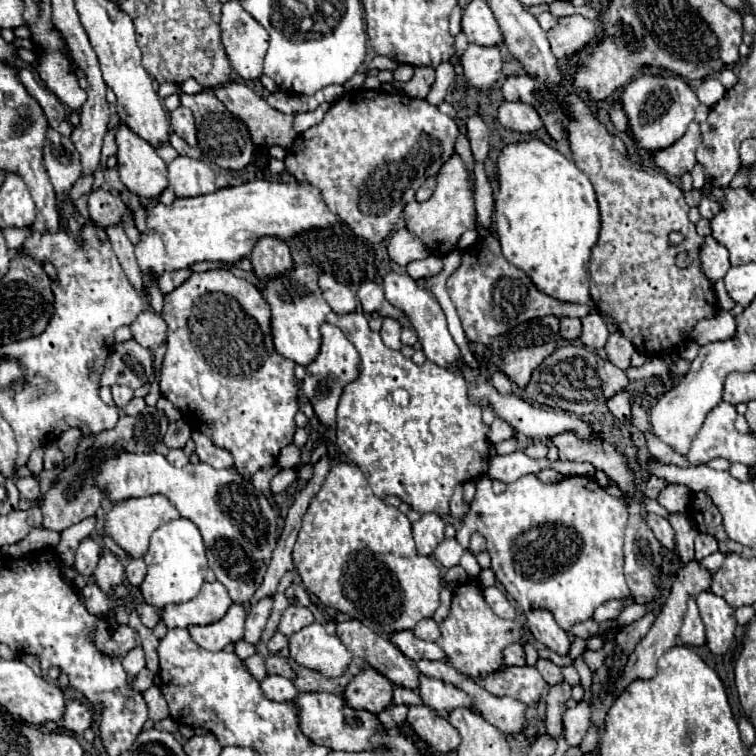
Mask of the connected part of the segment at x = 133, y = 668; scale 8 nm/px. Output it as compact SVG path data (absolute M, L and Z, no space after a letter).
M141 648L131 650L131 652L123 658L123 668L127 670L129 678L133 678L133 682L135 682L135 684L137 684L137 678L139 678L139 680L143 678L143 676L139 676L139 672L145 668L145 658L143 658Z

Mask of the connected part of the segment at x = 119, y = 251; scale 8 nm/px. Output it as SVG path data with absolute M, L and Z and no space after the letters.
M111 224L111 226L107 226L105 230L107 230L109 242L111 242L111 246L113 246L113 252L115 252L115 256L119 258L119 264L121 264L121 268L125 270L129 282L131 282L135 288L143 290L143 272L139 270L139 266L137 266L137 262L135 262L133 244L131 244L131 240L127 238L127 234L123 232L121 224Z

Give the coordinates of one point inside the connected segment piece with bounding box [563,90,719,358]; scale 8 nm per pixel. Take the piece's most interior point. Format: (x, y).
(634, 277)

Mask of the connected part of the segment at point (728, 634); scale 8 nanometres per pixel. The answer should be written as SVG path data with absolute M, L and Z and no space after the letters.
M701 592L697 596L697 606L701 612L701 620L705 624L709 650L717 656L725 654L735 638L737 628L733 608L723 598L711 592Z

